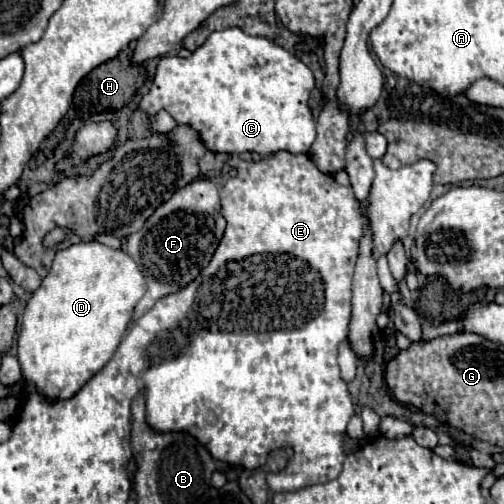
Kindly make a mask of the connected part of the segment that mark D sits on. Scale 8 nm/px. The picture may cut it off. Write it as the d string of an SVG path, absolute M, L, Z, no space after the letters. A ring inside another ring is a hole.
M98 241L76 243L56 253L52 269L42 279L42 285L32 293L18 337L18 363L22 375L48 399L70 399L80 387L90 381L110 359L120 339L128 329L128 321L140 297L146 291L146 281L138 265L126 257L124 251L110 249Z

